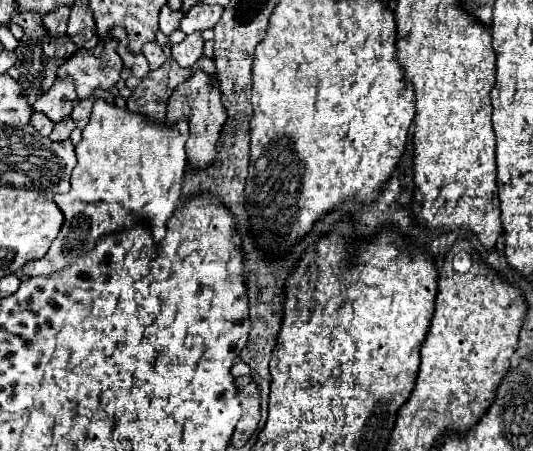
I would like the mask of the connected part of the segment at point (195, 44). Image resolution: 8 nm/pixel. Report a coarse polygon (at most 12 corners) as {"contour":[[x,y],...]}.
{"contour":[[190,34],[172,46],[178,66],[190,68],[202,56],[204,40]]}

